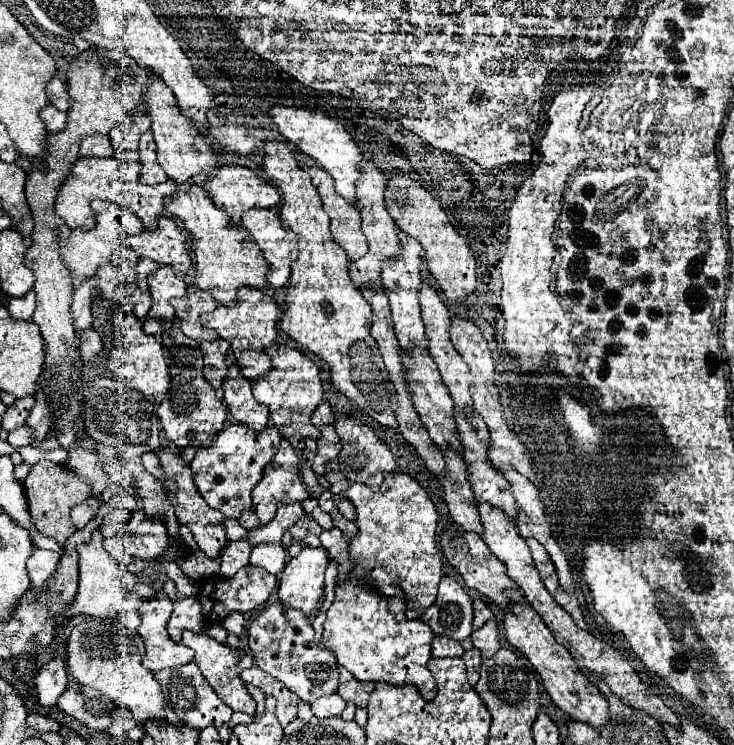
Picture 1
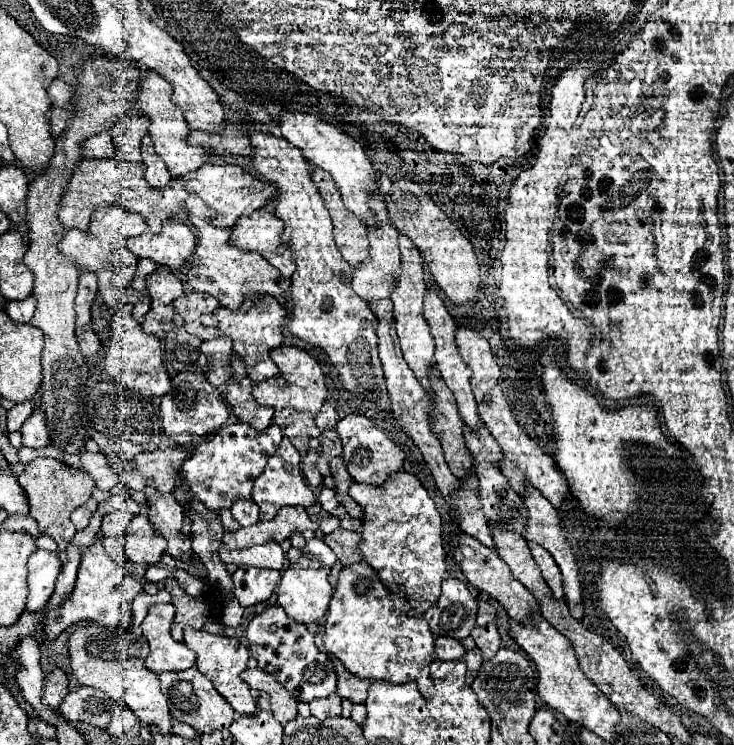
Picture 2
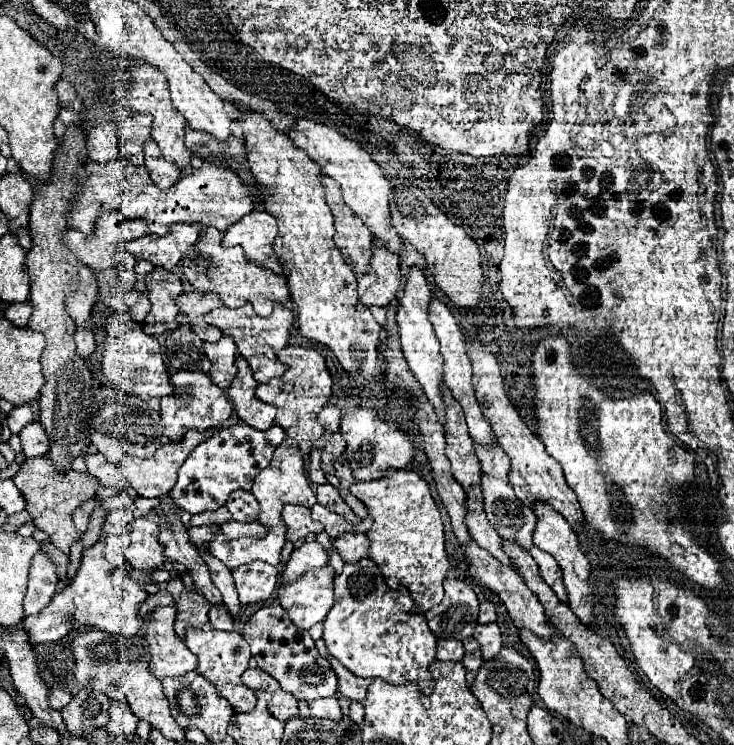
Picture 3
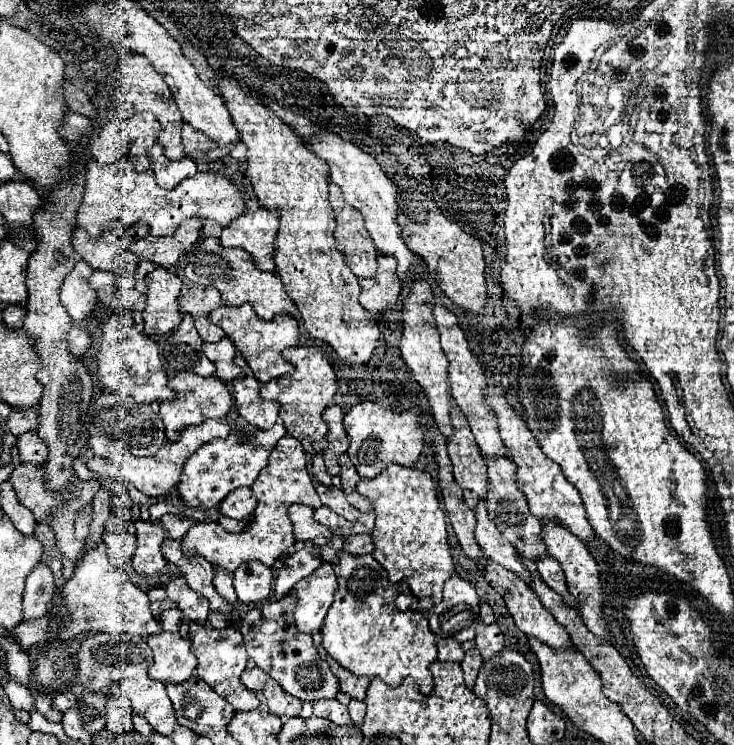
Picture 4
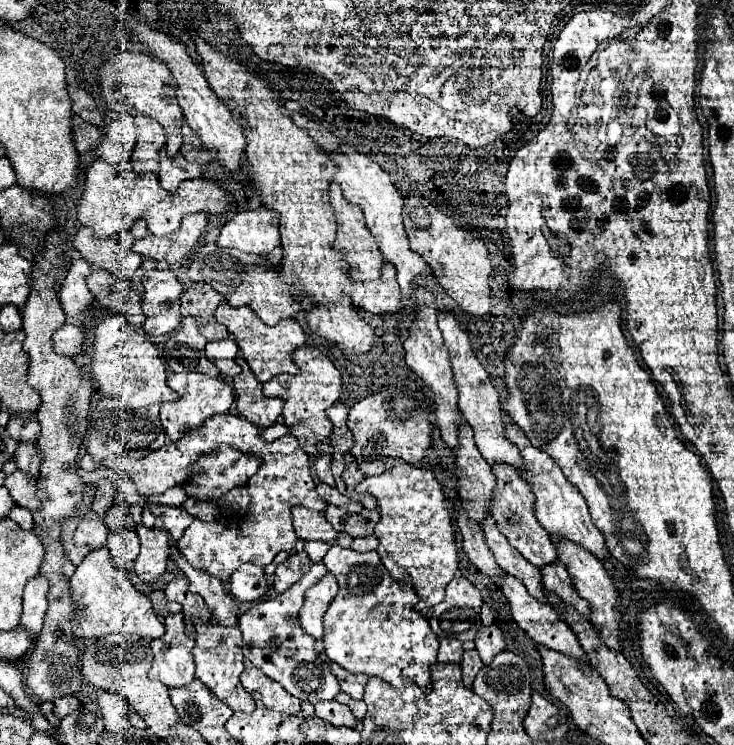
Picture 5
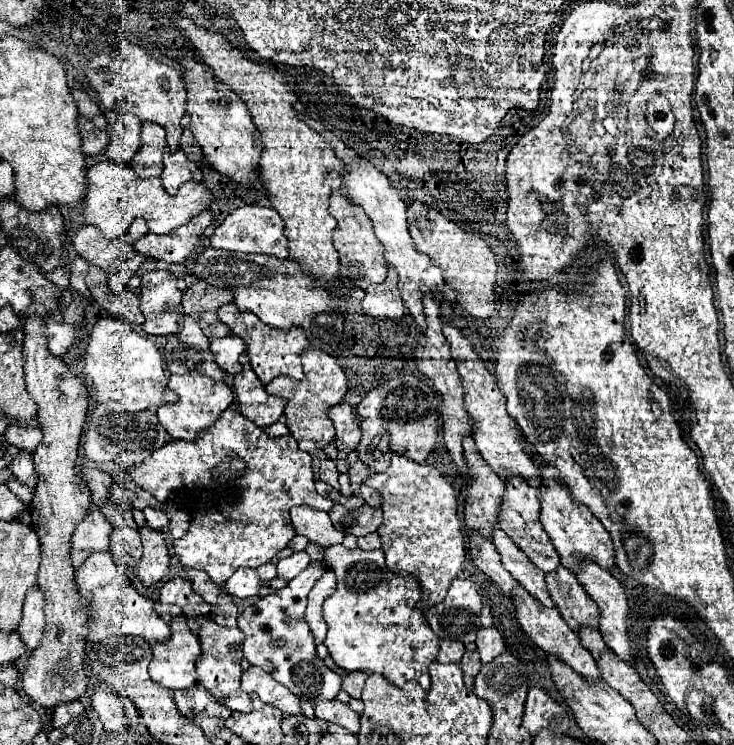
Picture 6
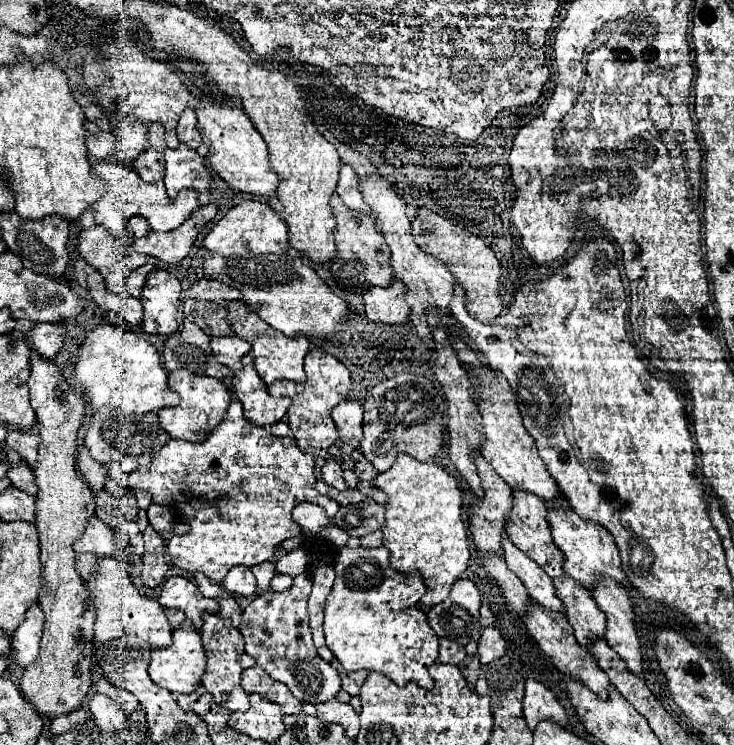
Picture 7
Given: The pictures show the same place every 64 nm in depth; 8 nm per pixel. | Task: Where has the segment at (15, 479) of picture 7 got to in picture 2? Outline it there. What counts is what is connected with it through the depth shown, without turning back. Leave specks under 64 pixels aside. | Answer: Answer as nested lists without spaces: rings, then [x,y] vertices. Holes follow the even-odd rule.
[[[36,406],[30,420],[22,426],[22,442],[30,448],[48,446],[48,428],[46,428],[46,414],[42,412],[42,406]]]

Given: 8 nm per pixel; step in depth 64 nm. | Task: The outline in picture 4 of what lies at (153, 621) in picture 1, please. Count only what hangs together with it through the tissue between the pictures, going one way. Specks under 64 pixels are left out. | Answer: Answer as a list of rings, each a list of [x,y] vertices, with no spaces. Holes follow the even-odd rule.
[[[178,608],[164,610],[158,616],[162,632],[148,638],[148,646],[154,652],[154,662],[150,664],[148,674],[154,680],[180,684],[196,670],[196,656],[190,650],[190,640],[182,638],[178,632],[180,616],[182,612],[178,612]]]

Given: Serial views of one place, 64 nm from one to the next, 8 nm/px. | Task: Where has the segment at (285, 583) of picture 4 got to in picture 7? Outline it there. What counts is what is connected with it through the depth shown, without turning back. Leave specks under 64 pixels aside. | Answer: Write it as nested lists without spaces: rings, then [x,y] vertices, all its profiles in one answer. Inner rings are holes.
[[[298,548],[298,550],[292,550],[288,552],[286,556],[282,556],[278,562],[276,562],[276,570],[280,574],[288,574],[288,576],[298,576],[302,572],[306,572],[306,568],[310,566],[310,556],[304,548]]]

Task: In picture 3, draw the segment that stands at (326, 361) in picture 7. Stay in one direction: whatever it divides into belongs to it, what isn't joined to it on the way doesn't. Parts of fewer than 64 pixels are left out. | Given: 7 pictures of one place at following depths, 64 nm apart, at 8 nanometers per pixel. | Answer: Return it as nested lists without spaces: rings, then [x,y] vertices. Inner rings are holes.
[[[286,346],[276,356],[282,364],[288,366],[288,370],[280,378],[272,378],[264,384],[258,384],[256,398],[260,398],[266,404],[274,404],[278,408],[276,424],[282,426],[284,432],[298,444],[300,452],[304,456],[308,456],[312,450],[312,440],[316,440],[324,434],[322,426],[316,422],[316,416],[332,394],[332,378],[326,370],[324,358],[312,348]]]

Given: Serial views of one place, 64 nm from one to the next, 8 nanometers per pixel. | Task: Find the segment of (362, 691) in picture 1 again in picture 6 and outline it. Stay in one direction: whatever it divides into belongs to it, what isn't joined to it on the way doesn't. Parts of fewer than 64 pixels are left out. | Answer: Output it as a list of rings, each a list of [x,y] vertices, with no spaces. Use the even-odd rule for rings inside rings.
[[[344,672],[342,674],[342,690],[350,694],[350,698],[360,698],[364,682],[366,682],[366,672]]]

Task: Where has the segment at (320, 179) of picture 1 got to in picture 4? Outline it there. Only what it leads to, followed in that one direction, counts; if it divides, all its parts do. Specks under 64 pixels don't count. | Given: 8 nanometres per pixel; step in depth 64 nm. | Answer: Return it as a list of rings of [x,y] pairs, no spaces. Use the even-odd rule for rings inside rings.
[[[330,182],[330,206],[336,214],[336,246],[346,254],[346,264],[358,278],[370,278],[376,274],[376,246],[364,228],[362,214],[348,206],[342,198],[342,190]]]

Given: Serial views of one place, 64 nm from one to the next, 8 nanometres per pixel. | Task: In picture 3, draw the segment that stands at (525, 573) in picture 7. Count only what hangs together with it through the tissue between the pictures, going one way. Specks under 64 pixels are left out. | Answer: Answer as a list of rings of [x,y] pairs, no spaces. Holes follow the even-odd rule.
[[[470,488],[470,492],[466,492],[466,528],[470,532],[470,536],[482,546],[486,548],[492,556],[496,556],[502,564],[512,566],[510,558],[502,552],[502,538],[498,536],[498,532],[492,528],[492,524],[488,522],[486,514],[484,514],[484,502],[482,502],[482,490],[480,488]]]

